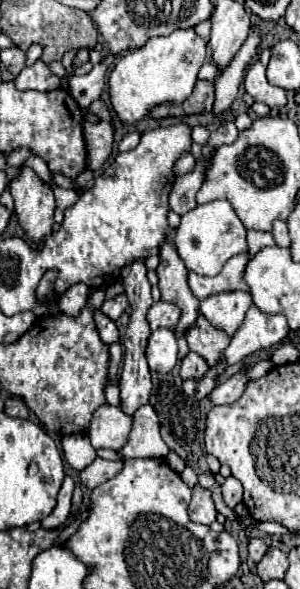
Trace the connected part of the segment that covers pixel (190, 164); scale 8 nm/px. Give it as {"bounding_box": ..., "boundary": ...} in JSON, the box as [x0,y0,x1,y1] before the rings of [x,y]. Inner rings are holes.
{"bounding_box":[174,153,196,177],"boundary":[[[186,153],[186,155],[182,155],[182,157],[176,161],[176,165],[174,165],[174,173],[180,177],[180,175],[190,173],[194,167],[196,167],[196,159],[192,157],[192,153]]]}

